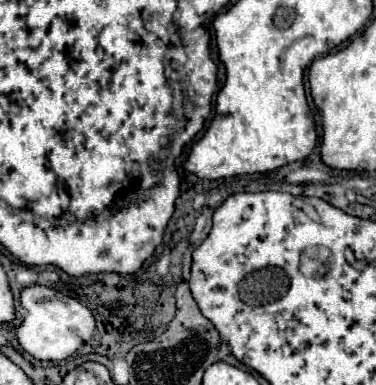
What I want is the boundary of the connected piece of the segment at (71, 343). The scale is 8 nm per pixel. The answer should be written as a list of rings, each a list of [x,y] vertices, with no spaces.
[[[34,285],[22,291],[20,297],[22,307],[26,309],[26,317],[18,327],[16,335],[26,353],[30,353],[38,361],[64,361],[76,353],[76,349],[88,343],[96,331],[96,319],[88,307],[80,301],[62,295],[60,291]]]

